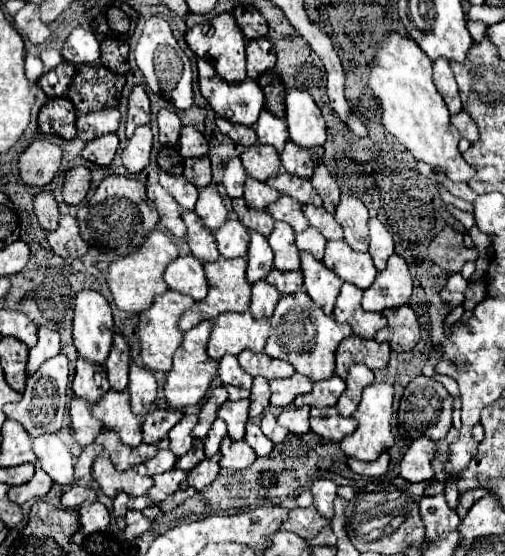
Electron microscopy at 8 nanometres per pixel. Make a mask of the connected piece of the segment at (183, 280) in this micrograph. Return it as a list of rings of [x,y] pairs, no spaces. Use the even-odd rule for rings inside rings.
[[[180,256],[174,262],[170,262],[164,272],[164,280],[170,290],[188,294],[194,300],[206,298],[210,288],[202,270],[202,262],[194,256]]]

